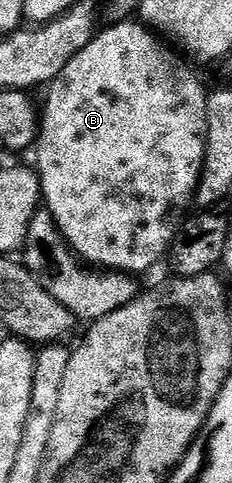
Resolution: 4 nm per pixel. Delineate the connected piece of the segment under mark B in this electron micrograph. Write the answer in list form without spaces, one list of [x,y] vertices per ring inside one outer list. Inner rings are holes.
[[[116,21],[108,26],[112,27],[105,31],[103,28],[47,88],[48,104],[42,107],[40,133],[34,148],[34,167],[40,176],[43,206],[54,217],[60,236],[73,252],[93,268],[140,277],[143,271],[150,270],[163,255],[165,258],[169,254],[176,232],[189,210],[187,207],[193,206],[196,186],[200,183],[200,174],[204,168],[204,131],[208,128],[206,105],[209,92],[204,91],[199,77],[179,59],[181,56],[175,50],[167,51],[163,47],[165,44],[143,22]]]

